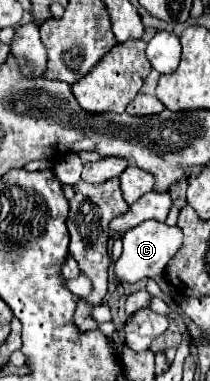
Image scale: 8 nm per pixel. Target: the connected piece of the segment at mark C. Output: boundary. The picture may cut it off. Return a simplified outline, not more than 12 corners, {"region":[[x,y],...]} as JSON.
{"region":[[143,221],[123,235],[115,283],[149,277],[177,304],[184,299],[163,279],[183,243],[179,227]]}

